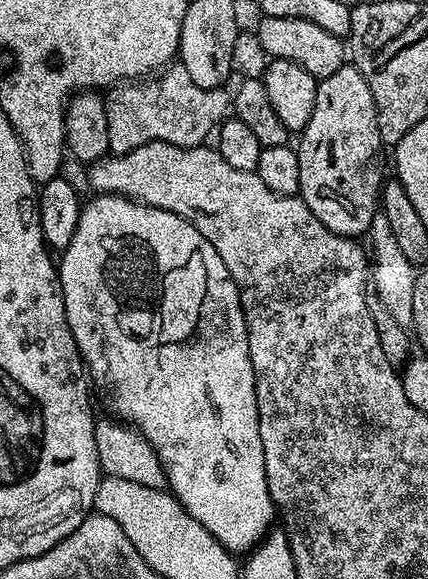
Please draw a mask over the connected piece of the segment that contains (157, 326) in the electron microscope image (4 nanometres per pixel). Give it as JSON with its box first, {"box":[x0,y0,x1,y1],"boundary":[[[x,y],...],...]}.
{"box":[56,194,276,556],"boundary":[[[98,194],[94,196],[91,202],[87,201],[83,205],[80,212],[80,220],[76,224],[76,233],[72,235],[72,244],[68,244],[68,248],[61,251],[60,261],[57,263],[56,269],[58,271],[58,283],[62,286],[62,299],[64,300],[64,308],[68,316],[68,328],[76,340],[79,352],[82,353],[82,360],[86,364],[86,369],[89,377],[92,379],[93,385],[97,389],[99,386],[106,393],[106,402],[110,405],[111,412],[114,413],[111,415],[115,419],[129,425],[137,426],[138,431],[149,440],[152,448],[160,456],[160,464],[166,473],[166,485],[170,493],[178,499],[178,503],[188,513],[196,516],[196,520],[200,520],[200,524],[204,524],[204,528],[208,528],[208,532],[212,532],[212,536],[216,536],[216,540],[220,540],[220,544],[224,544],[226,550],[229,550],[235,556],[242,556],[253,550],[270,533],[272,527],[275,525],[276,507],[272,496],[268,492],[268,480],[266,479],[266,469],[264,468],[264,444],[260,440],[260,420],[258,419],[258,401],[256,400],[256,388],[254,387],[254,369],[252,368],[252,356],[250,355],[248,336],[246,335],[246,312],[240,304],[240,296],[238,295],[236,284],[232,280],[228,268],[224,268],[224,260],[220,260],[220,256],[216,256],[216,248],[212,248],[212,244],[208,240],[204,240],[204,236],[200,236],[198,229],[188,220],[184,220],[172,212],[161,210],[155,206],[146,206],[142,202],[135,202],[132,198],[124,198],[121,194]]]}

